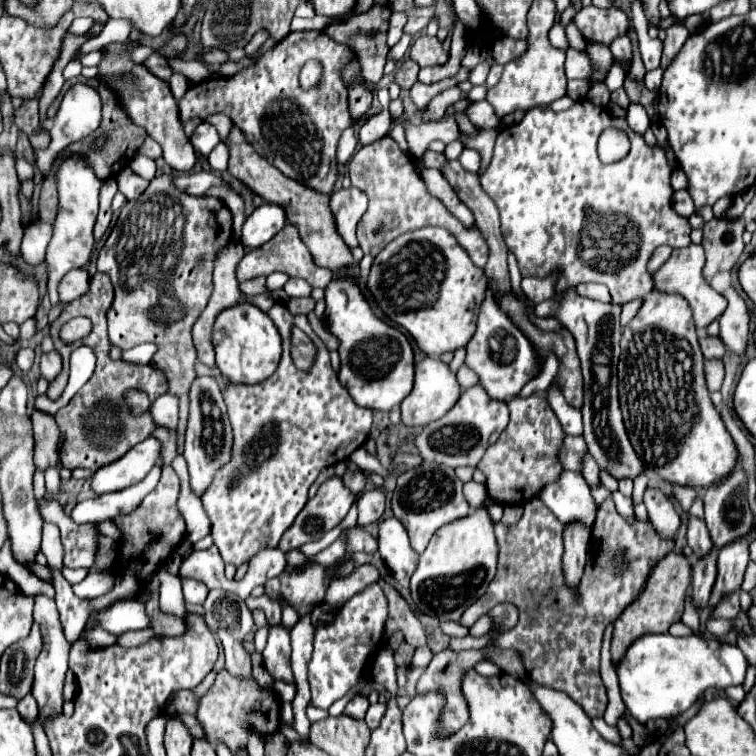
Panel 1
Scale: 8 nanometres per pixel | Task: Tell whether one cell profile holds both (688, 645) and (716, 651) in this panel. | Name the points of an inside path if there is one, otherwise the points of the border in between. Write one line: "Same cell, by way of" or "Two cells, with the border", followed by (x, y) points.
Same cell, by way of (702, 652)

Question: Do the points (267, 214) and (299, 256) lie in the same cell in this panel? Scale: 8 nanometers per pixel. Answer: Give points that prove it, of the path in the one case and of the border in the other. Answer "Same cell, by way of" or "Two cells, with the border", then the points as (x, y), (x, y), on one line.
Two cells, with the border (250, 249), (259, 248), (259, 246), (262, 246), (263, 244), (270, 242), (273, 239), (273, 236), (276, 236), (286, 226), (287, 223)

